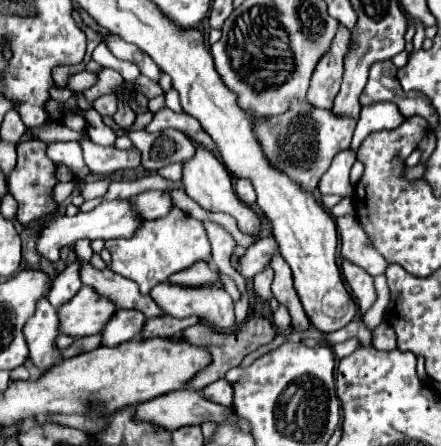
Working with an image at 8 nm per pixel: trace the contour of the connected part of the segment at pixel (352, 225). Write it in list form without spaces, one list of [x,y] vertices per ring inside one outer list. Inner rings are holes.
[[[342,215],[336,219],[336,223],[342,239],[342,257],[364,267],[372,277],[384,275],[388,269],[388,261],[370,247],[370,239],[358,219],[354,215]]]

